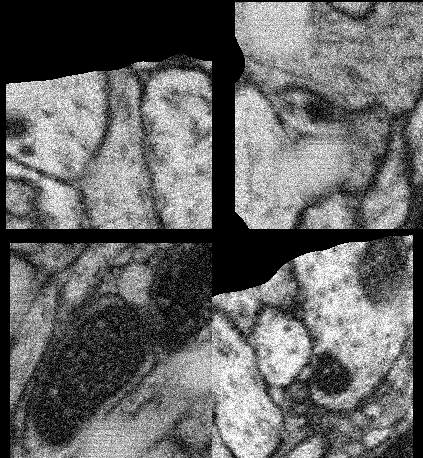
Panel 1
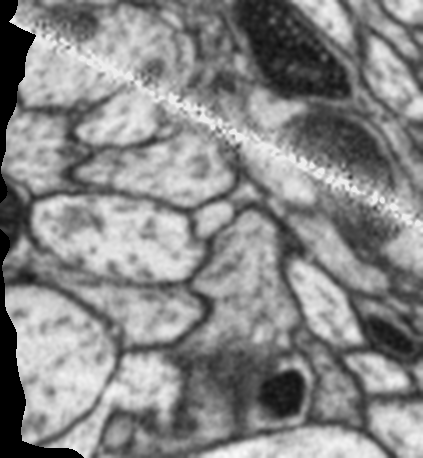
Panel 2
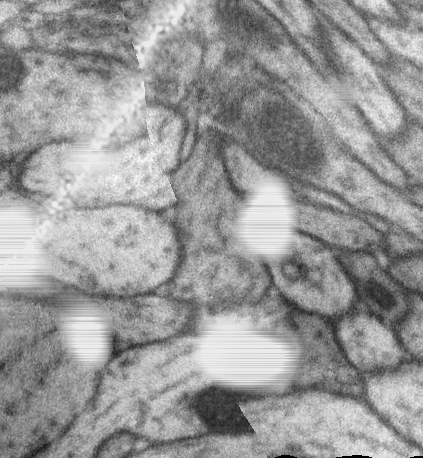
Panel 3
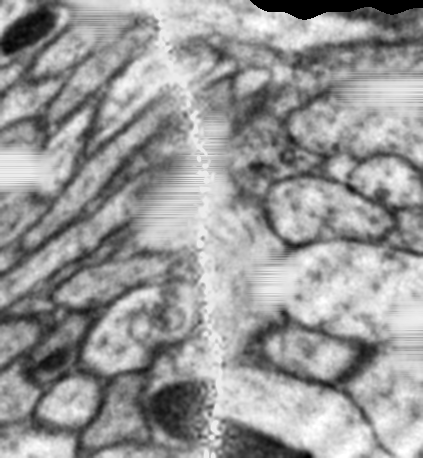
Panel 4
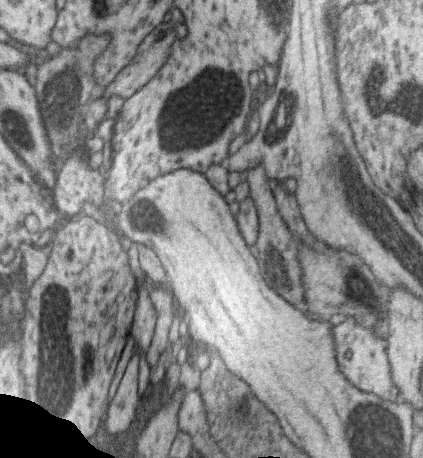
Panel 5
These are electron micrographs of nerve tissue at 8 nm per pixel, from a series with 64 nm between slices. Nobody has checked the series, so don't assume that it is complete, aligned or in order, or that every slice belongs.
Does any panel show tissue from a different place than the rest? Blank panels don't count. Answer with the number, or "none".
5

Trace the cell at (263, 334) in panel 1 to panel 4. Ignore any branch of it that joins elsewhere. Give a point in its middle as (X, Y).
(390, 182)

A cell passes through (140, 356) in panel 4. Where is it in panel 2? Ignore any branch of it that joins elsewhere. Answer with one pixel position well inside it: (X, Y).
(326, 309)

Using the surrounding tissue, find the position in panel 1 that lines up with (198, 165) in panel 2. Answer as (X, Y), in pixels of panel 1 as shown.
(262, 440)

